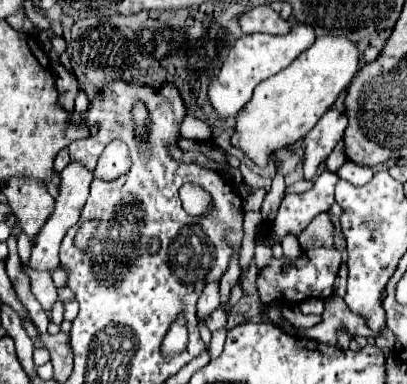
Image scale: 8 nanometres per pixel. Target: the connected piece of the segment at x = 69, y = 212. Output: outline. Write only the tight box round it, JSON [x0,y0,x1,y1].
[29,160,93,272]

